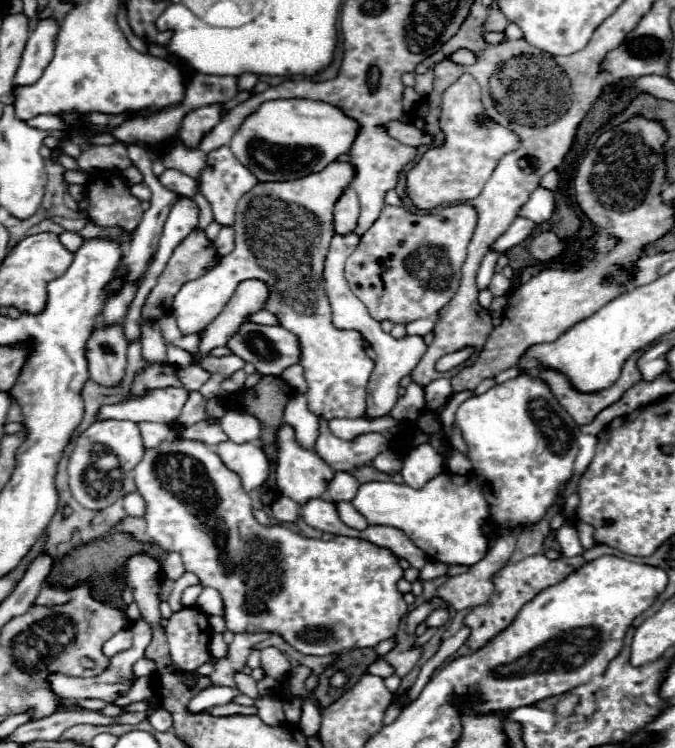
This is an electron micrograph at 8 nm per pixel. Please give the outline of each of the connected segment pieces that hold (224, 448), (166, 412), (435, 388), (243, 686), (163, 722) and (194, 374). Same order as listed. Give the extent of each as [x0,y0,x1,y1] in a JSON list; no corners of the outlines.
[[214,439,268,491],[96,387,188,421],[424,379,452,409],[236,673,258,699],[148,707,172,731],[178,365,210,391]]

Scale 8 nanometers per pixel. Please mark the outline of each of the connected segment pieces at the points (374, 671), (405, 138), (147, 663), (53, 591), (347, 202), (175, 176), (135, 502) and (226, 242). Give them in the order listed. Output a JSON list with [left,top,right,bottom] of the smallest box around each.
[[366,659,394,677],[386,121,432,145],[134,659,154,677],[36,587,70,605],[334,187,360,235],[160,169,196,197],[124,493,144,517],[214,227,234,257]]

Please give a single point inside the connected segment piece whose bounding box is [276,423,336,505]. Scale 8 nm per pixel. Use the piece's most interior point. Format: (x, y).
(300, 473)

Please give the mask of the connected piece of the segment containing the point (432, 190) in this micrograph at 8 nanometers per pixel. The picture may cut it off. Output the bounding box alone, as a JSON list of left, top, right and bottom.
[404,73,518,211]

